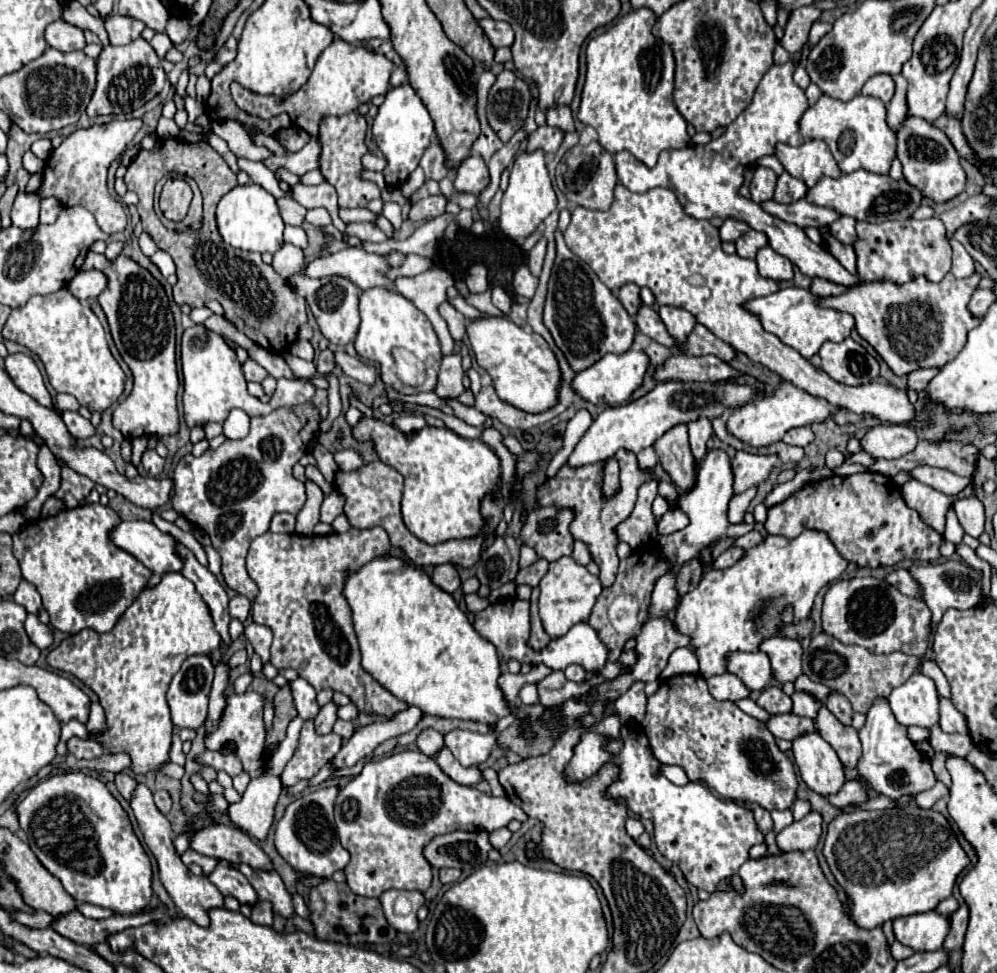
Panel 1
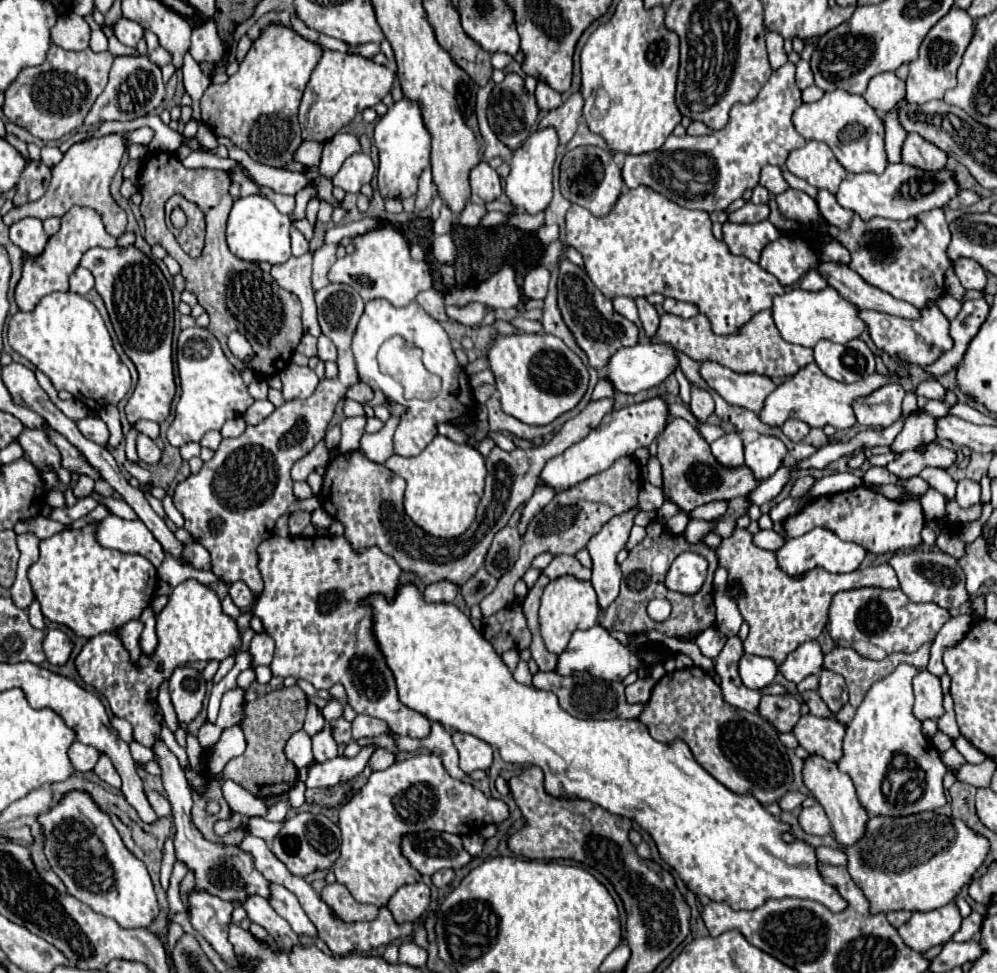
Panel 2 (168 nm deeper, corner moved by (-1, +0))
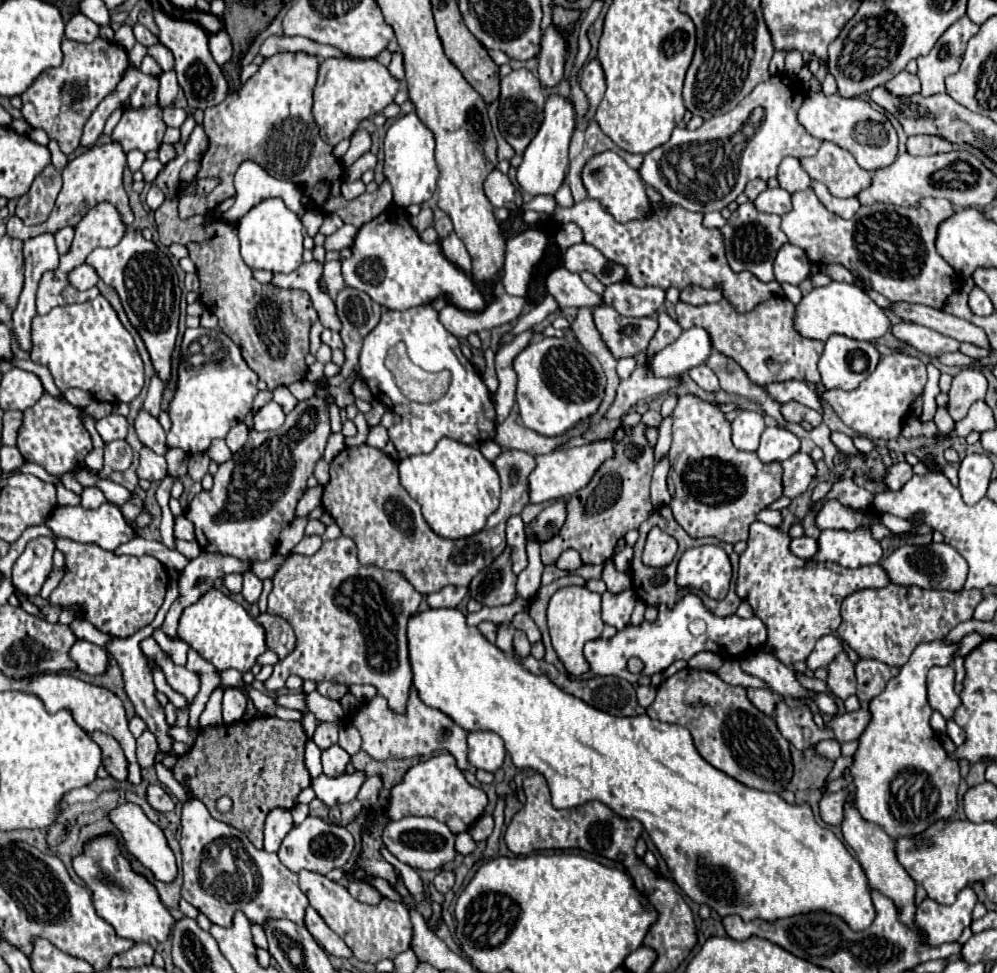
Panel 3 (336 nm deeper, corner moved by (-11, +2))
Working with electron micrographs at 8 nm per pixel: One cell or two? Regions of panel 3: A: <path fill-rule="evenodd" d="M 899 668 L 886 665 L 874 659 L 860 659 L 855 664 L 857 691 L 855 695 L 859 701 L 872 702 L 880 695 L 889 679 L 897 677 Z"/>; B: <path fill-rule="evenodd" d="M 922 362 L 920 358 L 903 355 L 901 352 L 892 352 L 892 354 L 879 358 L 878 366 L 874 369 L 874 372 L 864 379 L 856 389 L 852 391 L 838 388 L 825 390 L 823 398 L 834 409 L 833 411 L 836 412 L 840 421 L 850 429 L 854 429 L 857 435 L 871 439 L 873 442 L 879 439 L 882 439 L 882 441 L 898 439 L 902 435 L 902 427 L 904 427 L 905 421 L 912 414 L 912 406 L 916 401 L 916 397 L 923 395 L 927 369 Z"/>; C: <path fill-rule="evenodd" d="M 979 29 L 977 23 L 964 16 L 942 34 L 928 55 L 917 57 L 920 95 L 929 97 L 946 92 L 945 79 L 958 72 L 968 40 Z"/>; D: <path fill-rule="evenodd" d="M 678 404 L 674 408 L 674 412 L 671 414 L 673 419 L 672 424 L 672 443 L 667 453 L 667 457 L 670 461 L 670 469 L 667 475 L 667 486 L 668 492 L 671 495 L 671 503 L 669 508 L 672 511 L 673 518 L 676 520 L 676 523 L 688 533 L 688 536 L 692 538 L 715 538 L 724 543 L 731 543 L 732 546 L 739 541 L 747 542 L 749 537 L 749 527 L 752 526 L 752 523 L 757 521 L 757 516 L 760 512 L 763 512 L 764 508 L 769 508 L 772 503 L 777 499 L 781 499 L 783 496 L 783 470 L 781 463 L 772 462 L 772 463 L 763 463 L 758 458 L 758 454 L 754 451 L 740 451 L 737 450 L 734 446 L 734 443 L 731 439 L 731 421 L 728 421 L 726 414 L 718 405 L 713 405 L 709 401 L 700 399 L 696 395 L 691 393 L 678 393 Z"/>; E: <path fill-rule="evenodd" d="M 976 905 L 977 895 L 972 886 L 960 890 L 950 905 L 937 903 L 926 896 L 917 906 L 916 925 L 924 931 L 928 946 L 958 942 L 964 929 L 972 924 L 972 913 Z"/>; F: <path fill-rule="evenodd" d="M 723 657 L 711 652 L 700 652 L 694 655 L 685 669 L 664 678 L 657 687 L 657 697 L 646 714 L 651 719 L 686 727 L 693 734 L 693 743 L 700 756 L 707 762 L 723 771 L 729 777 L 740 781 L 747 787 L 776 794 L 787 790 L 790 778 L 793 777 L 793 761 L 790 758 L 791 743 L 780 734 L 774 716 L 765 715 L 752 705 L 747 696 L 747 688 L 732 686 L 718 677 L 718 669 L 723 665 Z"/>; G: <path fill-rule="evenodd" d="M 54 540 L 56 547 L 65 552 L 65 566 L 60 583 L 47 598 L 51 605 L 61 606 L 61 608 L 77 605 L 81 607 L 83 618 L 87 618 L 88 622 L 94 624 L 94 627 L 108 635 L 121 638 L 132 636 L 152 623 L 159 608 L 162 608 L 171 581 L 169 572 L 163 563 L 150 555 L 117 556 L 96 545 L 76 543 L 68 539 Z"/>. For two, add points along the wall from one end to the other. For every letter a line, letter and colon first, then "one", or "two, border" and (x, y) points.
A: one
B: one
C: one
D: one
E: one
F: two, border (686, 666), (701, 670), (716, 673)
G: one

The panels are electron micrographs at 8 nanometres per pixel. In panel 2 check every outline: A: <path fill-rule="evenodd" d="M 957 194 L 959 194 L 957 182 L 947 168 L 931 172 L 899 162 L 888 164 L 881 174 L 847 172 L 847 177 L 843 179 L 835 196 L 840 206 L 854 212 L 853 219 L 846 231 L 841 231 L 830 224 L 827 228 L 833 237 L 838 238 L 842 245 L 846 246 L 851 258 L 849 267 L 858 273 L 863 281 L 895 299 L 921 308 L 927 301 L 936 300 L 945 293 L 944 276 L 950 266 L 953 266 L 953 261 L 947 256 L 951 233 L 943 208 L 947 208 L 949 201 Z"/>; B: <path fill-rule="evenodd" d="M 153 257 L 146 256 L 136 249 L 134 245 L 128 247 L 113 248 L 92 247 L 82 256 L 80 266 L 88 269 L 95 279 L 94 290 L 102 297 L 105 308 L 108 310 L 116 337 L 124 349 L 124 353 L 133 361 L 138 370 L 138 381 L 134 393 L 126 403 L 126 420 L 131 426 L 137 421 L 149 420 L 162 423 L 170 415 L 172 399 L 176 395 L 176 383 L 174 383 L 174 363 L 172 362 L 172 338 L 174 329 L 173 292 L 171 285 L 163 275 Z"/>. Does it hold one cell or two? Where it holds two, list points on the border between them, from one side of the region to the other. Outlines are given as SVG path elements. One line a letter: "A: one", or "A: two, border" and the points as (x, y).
A: two, border (942, 208), (934, 207), (904, 219), (873, 216), (864, 220), (858, 214), (854, 214)
B: one

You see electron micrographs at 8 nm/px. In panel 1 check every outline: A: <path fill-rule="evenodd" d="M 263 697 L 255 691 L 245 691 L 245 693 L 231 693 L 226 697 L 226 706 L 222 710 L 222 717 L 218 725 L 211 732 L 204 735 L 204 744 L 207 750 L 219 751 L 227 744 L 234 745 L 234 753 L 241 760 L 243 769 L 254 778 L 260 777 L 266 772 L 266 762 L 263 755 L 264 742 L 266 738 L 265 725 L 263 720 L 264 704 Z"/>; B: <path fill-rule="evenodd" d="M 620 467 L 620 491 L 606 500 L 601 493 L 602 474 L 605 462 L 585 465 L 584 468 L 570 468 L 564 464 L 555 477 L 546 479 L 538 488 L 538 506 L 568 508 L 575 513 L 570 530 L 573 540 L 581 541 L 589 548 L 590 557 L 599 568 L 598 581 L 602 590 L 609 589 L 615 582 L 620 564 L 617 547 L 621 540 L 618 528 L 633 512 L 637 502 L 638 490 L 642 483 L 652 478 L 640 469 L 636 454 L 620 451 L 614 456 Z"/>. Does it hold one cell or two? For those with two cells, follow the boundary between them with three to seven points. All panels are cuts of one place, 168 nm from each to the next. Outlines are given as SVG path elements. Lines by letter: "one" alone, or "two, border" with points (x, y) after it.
A: one
B: one

